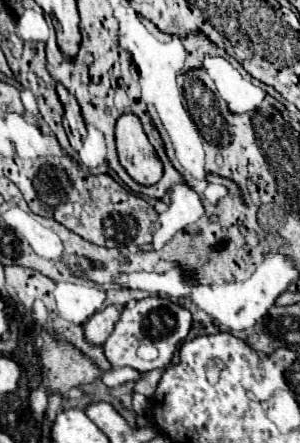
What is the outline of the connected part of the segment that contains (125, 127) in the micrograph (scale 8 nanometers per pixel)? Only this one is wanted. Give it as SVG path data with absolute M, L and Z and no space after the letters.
M123 114L115 126L117 154L127 174L145 186L151 186L163 176L163 162L143 132L141 120L135 114Z

